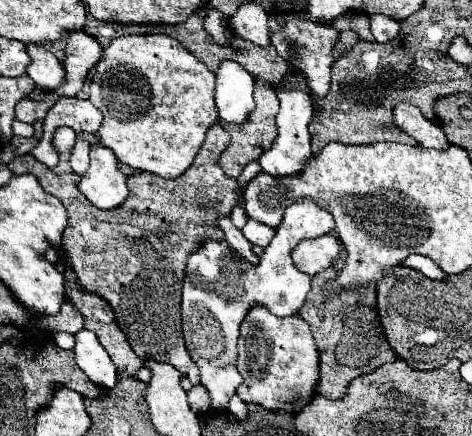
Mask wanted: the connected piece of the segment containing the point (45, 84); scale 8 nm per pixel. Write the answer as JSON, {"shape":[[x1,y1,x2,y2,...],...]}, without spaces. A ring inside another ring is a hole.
{"shape":[[27,45,33,63,27,69,27,75,35,81,35,85,43,91,55,91,67,79,63,63,47,51,43,45]]}

